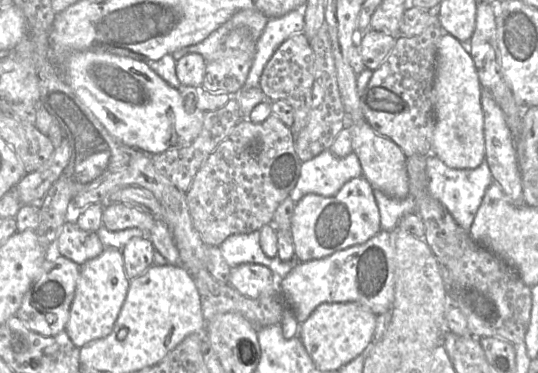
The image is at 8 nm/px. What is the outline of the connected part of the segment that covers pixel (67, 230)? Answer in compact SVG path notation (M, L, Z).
M67 221L59 228L53 248L79 266L98 257L105 249L96 232L82 230L76 223Z

